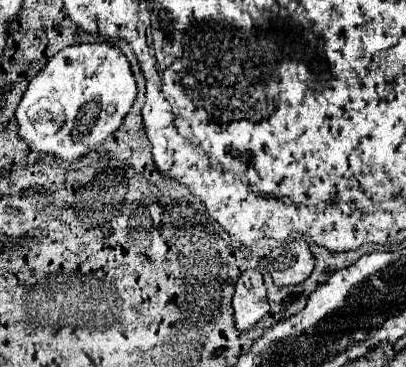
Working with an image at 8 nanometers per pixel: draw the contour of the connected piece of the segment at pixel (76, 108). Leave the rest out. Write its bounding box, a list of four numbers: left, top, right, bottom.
[16,43,136,161]

